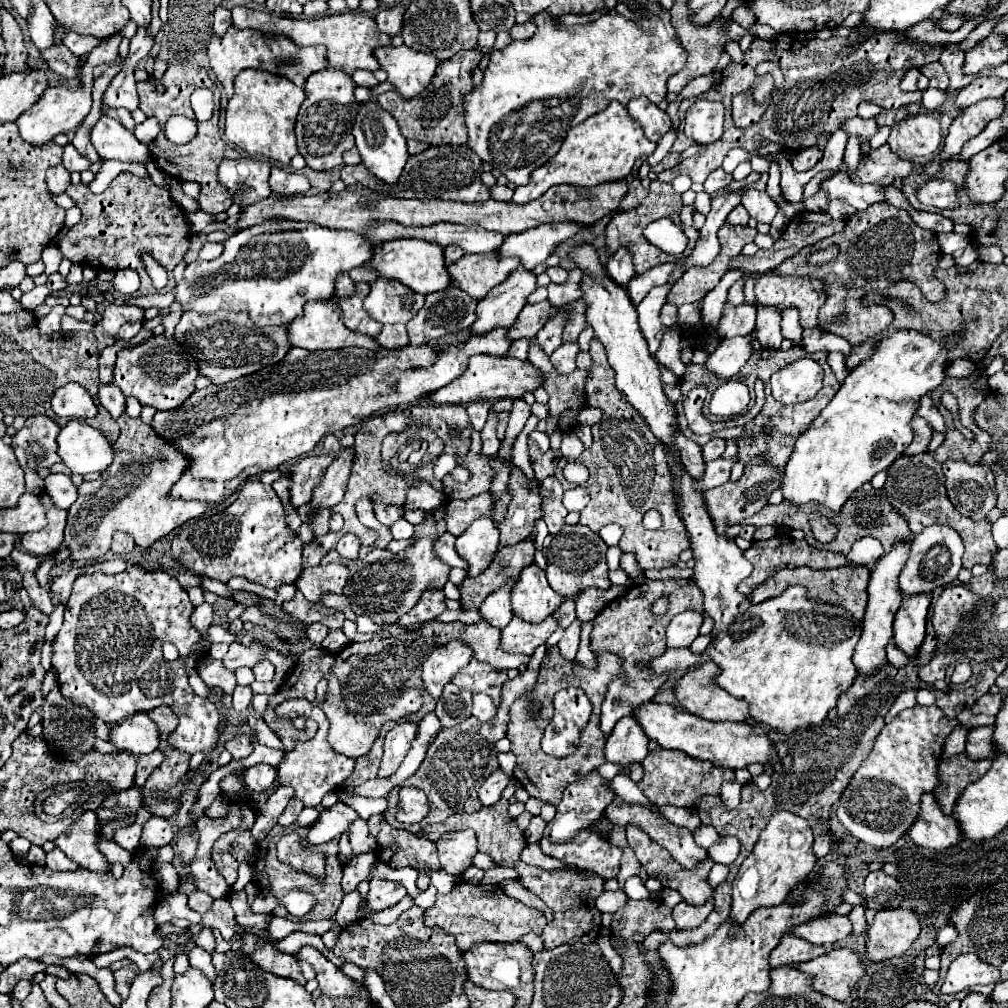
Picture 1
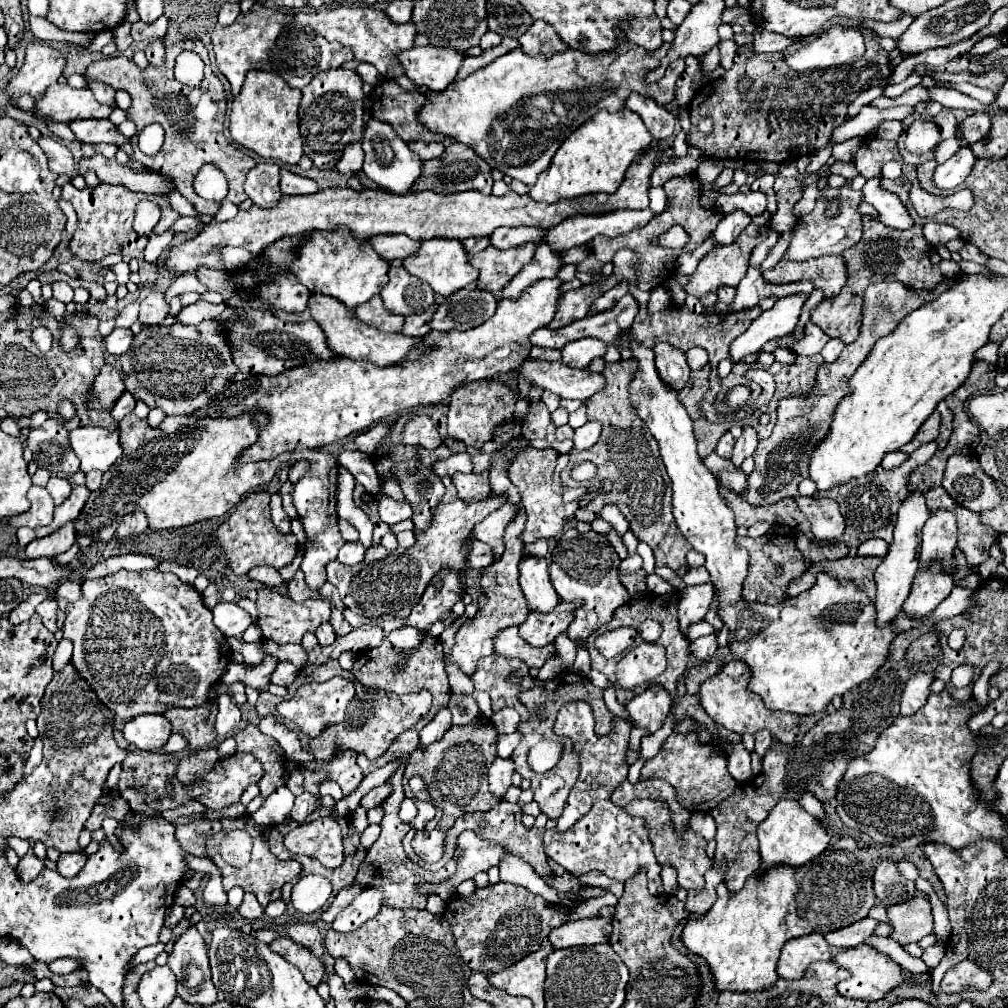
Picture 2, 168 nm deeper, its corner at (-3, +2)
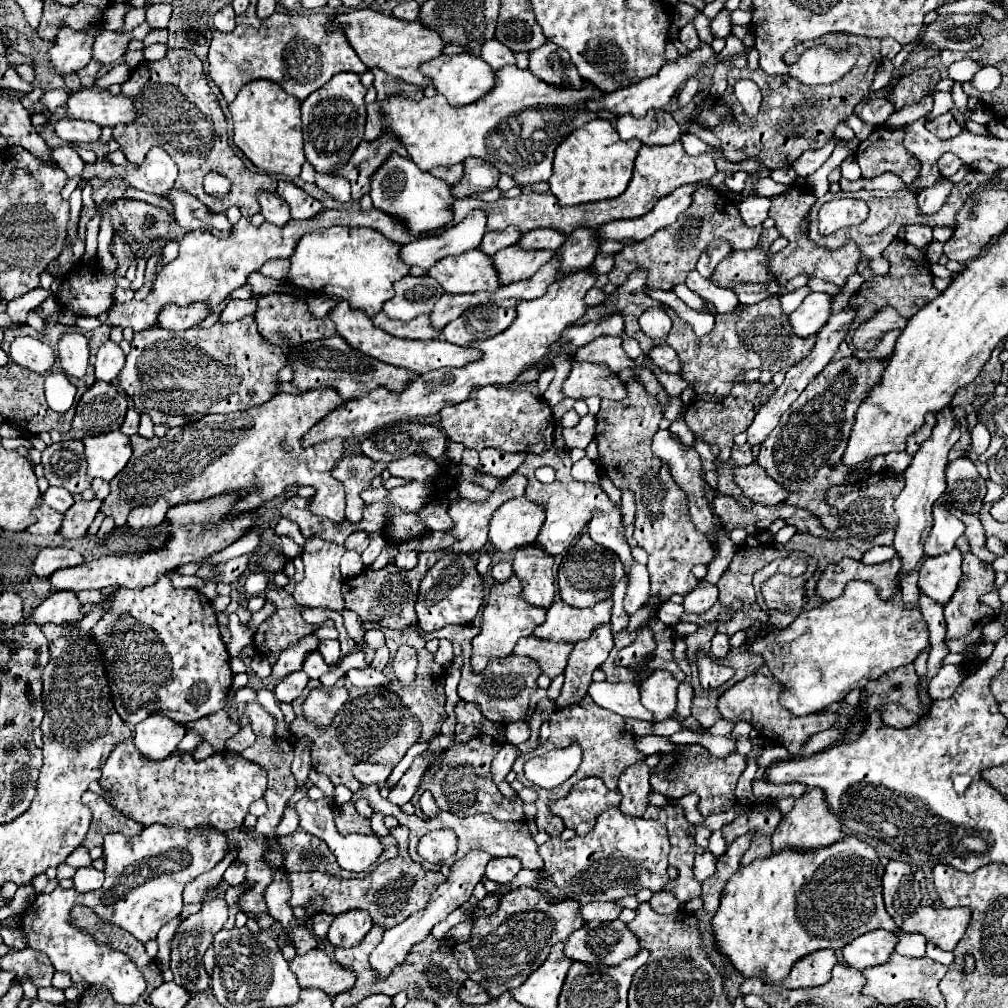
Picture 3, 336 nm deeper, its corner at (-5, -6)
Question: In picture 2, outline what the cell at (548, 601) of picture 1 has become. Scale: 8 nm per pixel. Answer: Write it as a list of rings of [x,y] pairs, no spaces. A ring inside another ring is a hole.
[[[523,557],[519,563],[519,583],[525,593],[531,611],[549,613],[559,601],[555,587],[547,573],[547,561],[543,557]]]

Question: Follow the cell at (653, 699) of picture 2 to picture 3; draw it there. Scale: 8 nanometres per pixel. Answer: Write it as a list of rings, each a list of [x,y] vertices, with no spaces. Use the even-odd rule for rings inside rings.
[[[655,671],[641,683],[641,703],[651,711],[653,721],[665,721],[675,713],[677,685],[669,671]]]

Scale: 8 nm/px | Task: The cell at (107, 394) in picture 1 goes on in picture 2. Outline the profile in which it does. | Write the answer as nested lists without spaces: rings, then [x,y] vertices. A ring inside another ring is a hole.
[[[125,391],[125,393],[121,395],[121,399],[115,403],[115,407],[113,407],[113,411],[111,411],[111,417],[119,423],[127,413],[133,411],[133,407],[135,407],[135,399],[133,399],[133,395],[129,395],[129,391]]]

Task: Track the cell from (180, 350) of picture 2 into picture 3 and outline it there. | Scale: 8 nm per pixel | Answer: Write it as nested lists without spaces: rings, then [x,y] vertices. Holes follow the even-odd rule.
[[[247,315],[235,323],[215,323],[209,329],[191,327],[183,333],[167,331],[161,327],[151,327],[133,335],[131,353],[127,355],[125,367],[119,373],[119,385],[133,399],[139,413],[147,413],[153,423],[167,427],[179,427],[203,419],[211,413],[237,413],[249,407],[257,407],[269,401],[277,391],[277,373],[287,365],[287,357],[281,347],[267,343],[257,331],[253,315]]]

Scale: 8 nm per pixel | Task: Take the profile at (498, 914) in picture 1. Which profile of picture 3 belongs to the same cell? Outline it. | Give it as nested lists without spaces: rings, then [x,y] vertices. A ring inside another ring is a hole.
[[[519,887],[501,899],[495,913],[473,921],[471,941],[457,943],[453,955],[457,957],[459,967],[463,967],[463,971],[495,999],[501,993],[519,987],[527,975],[547,959],[549,949],[555,943],[565,941],[569,933],[579,929],[583,923],[577,901],[567,899],[557,905],[549,905],[537,889]]]

